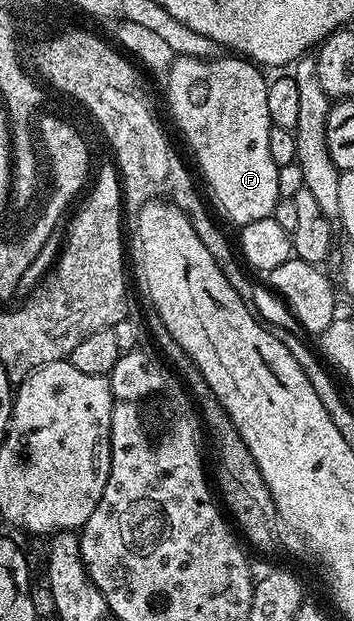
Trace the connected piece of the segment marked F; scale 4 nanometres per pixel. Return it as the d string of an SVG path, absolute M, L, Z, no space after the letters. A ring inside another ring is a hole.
M221 55L214 56L212 59L203 57L177 57L167 70L165 81L165 97L169 100L169 113L173 116L175 124L181 128L181 133L185 136L185 141L189 144L189 149L193 152L193 157L197 160L197 165L201 168L201 173L205 176L205 185L209 188L209 193L213 196L213 201L217 204L217 209L229 221L234 221L237 227L247 223L255 223L255 219L267 219L273 216L275 203L281 200L279 191L279 169L275 159L271 159L271 147L267 143L269 134L269 116L267 115L267 87L269 81L264 77L262 70L254 62L241 55Z

